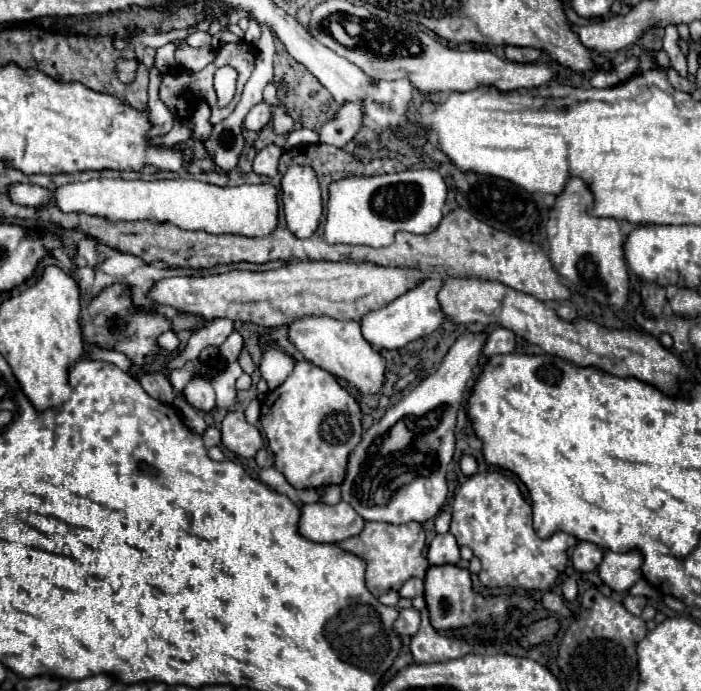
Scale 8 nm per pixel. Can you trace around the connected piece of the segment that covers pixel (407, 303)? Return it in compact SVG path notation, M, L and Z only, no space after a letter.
M430 278L430 280L422 282L420 286L416 286L414 290L408 290L400 298L392 300L390 304L364 314L364 318L360 320L364 340L368 344L372 344L376 350L398 350L422 336L428 336L430 332L434 332L446 320L440 310L438 298L436 298L440 286L442 286L440 278Z

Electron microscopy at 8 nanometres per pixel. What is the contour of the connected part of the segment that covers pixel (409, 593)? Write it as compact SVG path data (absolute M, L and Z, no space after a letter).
M410 578L402 588L400 588L400 598L416 598L416 596L422 596L422 592L424 592L424 584L422 584L422 580L420 578Z

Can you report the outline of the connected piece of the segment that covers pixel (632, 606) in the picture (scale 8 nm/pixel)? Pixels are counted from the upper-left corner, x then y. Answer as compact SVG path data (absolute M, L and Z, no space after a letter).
M628 594L628 596L624 596L622 604L624 604L624 608L626 608L628 612L640 616L642 610L644 610L644 606L646 606L646 598L644 598L644 596L632 596L632 594Z

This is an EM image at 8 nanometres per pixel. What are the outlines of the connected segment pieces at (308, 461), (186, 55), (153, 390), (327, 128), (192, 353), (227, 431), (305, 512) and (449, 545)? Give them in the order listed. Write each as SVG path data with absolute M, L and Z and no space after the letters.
M308 360L296 362L296 368L286 378L286 382L280 384L276 390L270 390L262 398L262 410L260 410L262 430L268 438L268 446L276 456L274 468L282 472L294 488L318 488L326 484L342 484L346 476L348 454L362 438L360 418L362 418L362 412L358 402L336 382L332 374L314 366Z
M182 46L182 48L176 50L176 62L178 62L178 68L182 68L182 70L198 72L198 70L206 68L214 58L216 58L216 50L214 48Z
M148 372L144 376L138 378L140 386L156 400L164 402L164 404L172 404L174 402L174 390L166 378L166 374L156 374L156 372Z
M344 102L340 110L334 114L334 118L320 128L318 132L320 142L344 148L344 144L348 144L360 130L362 120L364 120L362 102Z
M228 318L214 320L210 326L194 332L192 338L188 340L188 346L176 358L172 358L166 368L168 370L182 368L184 362L196 360L206 346L220 346L228 338L228 334L232 334L232 332L234 332L234 322L232 320L228 320Z
M242 410L228 412L220 424L220 430L222 430L222 444L242 458L254 458L256 452L264 446L260 430L246 422Z
M324 502L304 504L300 508L298 532L312 542L340 542L360 534L364 520L346 502L328 506Z
M450 532L436 534L428 546L426 558L430 564L456 564L460 560L460 548L456 544L456 538Z

